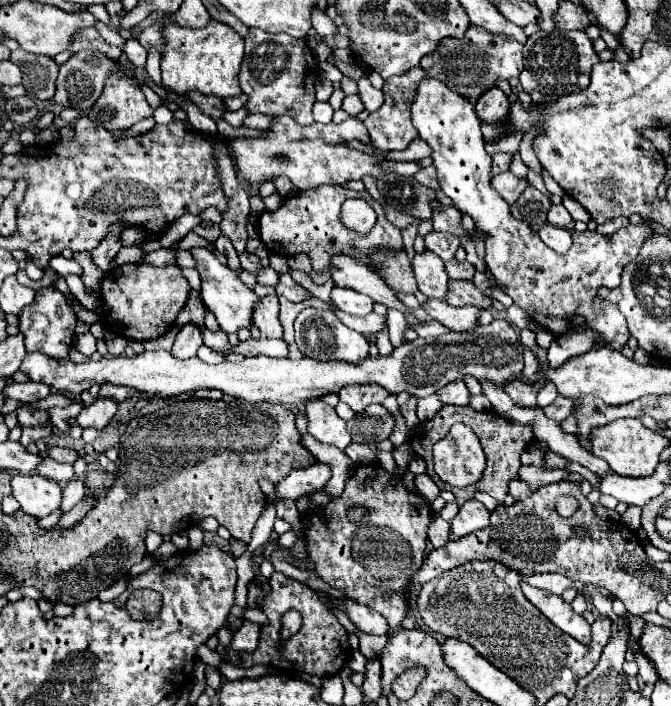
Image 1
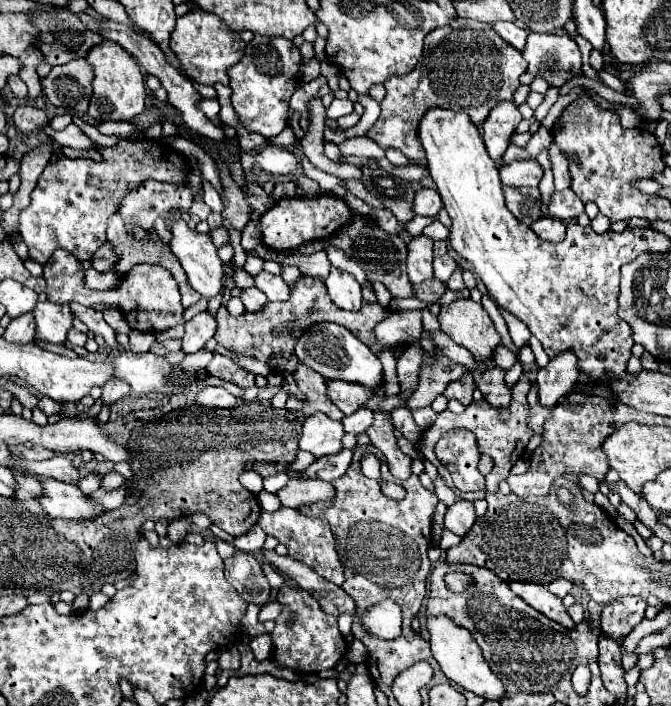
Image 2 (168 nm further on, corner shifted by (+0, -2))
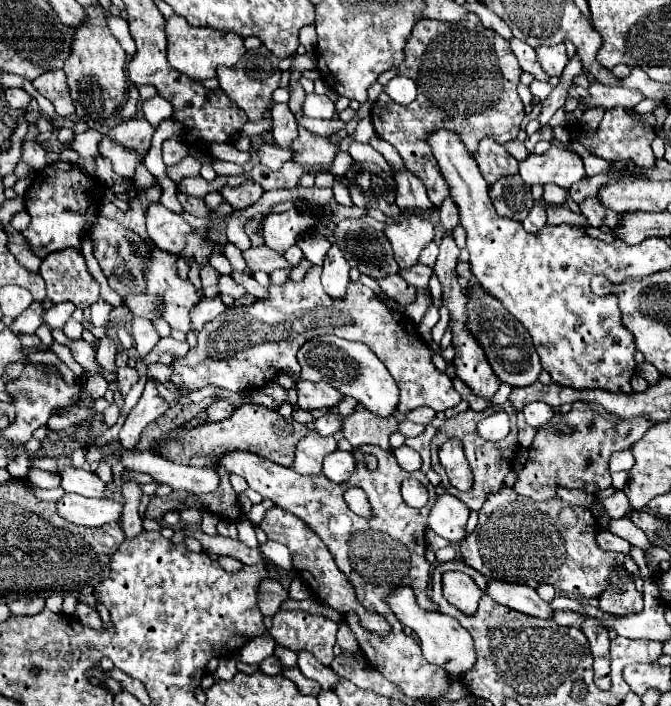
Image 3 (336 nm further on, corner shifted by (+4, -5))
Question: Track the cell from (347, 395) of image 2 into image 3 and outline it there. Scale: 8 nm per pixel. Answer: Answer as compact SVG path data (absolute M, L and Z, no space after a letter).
M297 381L297 405L305 411L315 411L315 409L331 409L335 405L339 405L339 401L343 399L343 395L339 395L339 391L335 391L335 387L331 387L329 383L317 381Z

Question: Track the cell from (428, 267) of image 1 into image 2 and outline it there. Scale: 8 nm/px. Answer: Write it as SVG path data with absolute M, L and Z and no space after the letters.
M425 234L413 236L407 244L407 274L413 284L433 278L433 240Z

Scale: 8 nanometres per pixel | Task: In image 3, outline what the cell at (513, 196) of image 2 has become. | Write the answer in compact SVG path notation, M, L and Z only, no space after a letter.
M519 175L499 179L495 185L491 185L489 195L499 215L515 219L519 223L529 215L533 207L531 187L525 185Z

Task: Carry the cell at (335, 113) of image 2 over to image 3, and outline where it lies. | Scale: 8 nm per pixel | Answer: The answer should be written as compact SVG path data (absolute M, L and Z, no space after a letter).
M307 95L303 103L303 113L315 119L331 119L335 115L335 103L325 95Z

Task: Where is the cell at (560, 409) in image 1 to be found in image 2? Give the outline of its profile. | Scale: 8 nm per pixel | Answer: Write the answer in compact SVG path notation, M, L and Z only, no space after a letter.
M531 388L529 390L529 424L531 424L535 434L543 432L545 416L551 416L551 410L539 408L539 404L537 404L537 388Z

